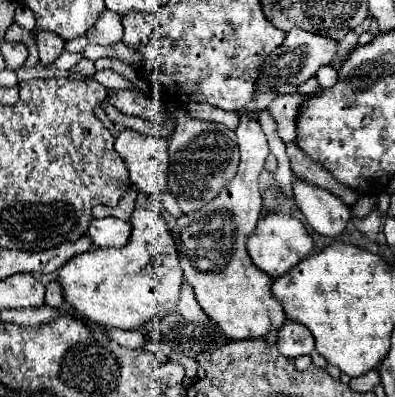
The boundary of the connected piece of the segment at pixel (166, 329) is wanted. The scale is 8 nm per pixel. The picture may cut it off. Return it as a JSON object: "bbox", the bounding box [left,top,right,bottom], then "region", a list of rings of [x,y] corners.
{"bbox":[142,281,226,357],"region":[[[182,281],[180,299],[178,299],[176,311],[174,311],[174,313],[168,313],[168,315],[162,317],[162,319],[152,319],[152,321],[144,323],[144,325],[142,325],[142,333],[144,333],[144,337],[146,337],[148,341],[152,341],[152,339],[162,339],[162,341],[166,341],[176,353],[188,355],[188,357],[196,357],[198,353],[212,351],[212,349],[216,349],[220,343],[226,343],[226,339],[220,335],[218,327],[208,319],[208,315],[206,315],[206,313],[202,311],[202,307],[198,305],[192,287],[188,287],[186,281]]]}

